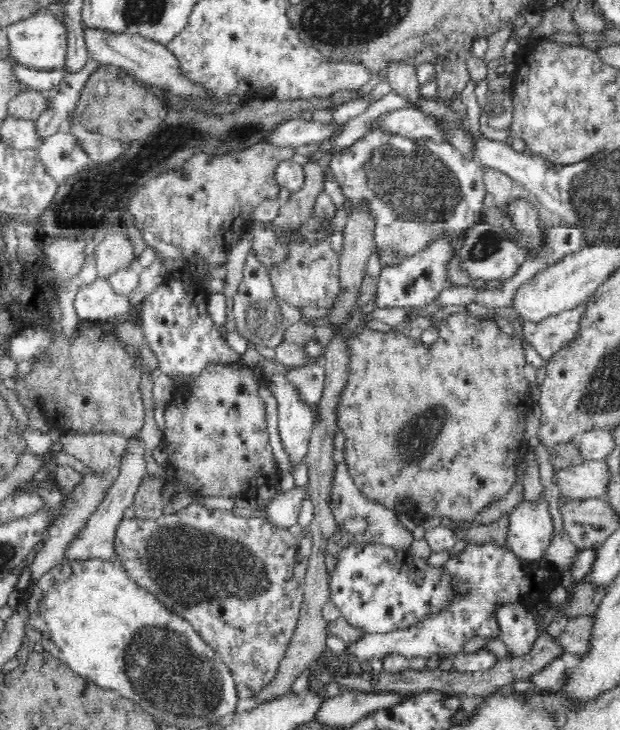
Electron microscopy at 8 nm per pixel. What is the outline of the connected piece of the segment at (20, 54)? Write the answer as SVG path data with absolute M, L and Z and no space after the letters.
M42 10L39 14L12 24L7 29L9 50L18 62L30 68L50 70L66 65L68 35L63 31L63 21L56 13Z

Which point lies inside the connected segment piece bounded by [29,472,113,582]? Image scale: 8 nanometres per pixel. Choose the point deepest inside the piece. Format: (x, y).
(86, 496)

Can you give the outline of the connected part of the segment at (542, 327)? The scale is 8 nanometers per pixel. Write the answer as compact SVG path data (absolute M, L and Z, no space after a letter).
M578 303L573 309L551 314L538 322L528 321L528 332L524 334L542 359L548 362L578 334L588 303Z

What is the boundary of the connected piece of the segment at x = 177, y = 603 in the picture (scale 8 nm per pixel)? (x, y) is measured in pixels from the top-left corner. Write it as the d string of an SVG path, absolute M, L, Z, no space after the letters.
M194 503L186 506L179 513L168 514L166 517L160 516L158 519L128 519L125 517L116 530L115 539L118 558L129 577L140 588L153 594L172 613L185 618L193 626L193 629L204 637L204 642L213 648L219 658L225 660L235 684L243 684L256 693L274 678L292 636L295 635L296 627L298 627L302 598L304 598L302 585L293 580L299 540L286 527L275 525L268 518L234 516L231 511L214 510L214 508L206 508L206 506Z

